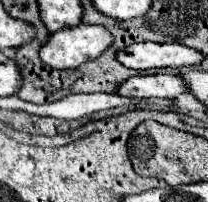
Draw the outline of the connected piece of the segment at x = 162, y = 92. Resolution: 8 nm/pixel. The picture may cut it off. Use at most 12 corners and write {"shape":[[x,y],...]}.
{"shape":[[137,75],[115,93],[173,99],[185,93],[177,75]]}

